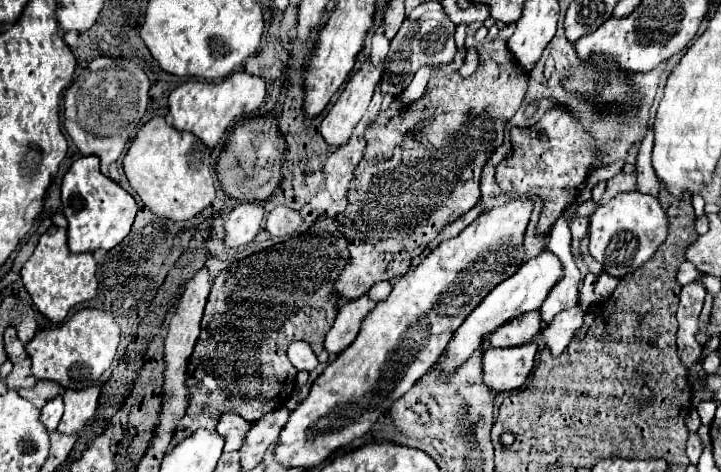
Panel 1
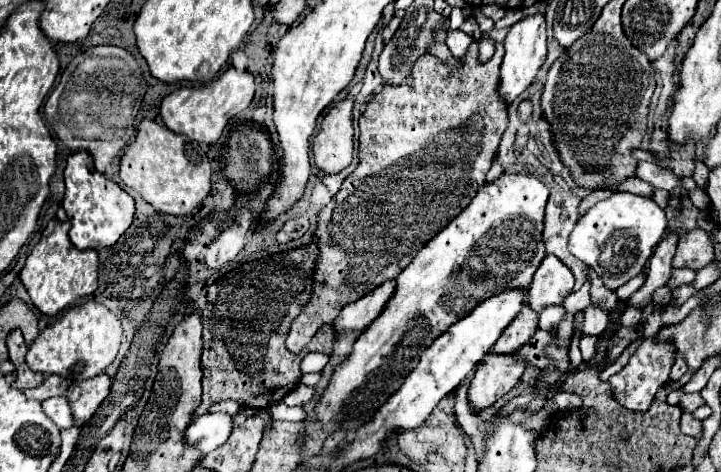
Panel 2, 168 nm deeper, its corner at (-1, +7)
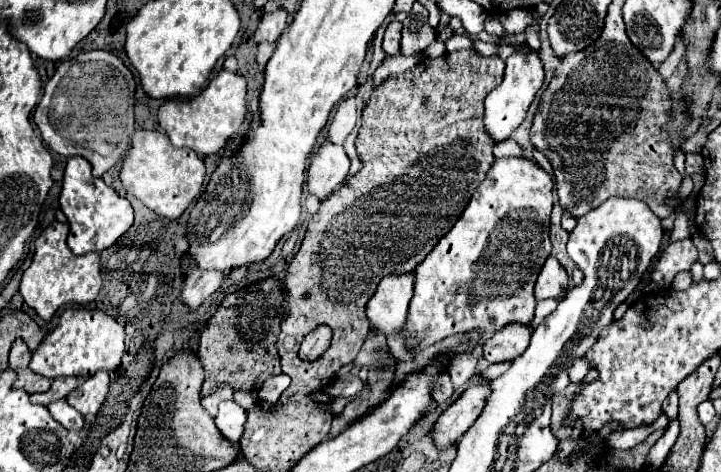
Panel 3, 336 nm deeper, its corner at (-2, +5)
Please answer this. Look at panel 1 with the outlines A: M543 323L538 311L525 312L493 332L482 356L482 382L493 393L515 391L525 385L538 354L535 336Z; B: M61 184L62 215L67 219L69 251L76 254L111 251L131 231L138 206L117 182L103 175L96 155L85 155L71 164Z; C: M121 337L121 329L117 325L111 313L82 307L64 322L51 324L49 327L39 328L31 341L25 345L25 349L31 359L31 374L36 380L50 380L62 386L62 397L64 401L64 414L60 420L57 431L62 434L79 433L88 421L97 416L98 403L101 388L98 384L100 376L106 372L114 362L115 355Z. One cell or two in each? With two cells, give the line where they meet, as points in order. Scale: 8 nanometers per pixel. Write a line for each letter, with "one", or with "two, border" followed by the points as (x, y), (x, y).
A: two, border (532, 341), (512, 347), (488, 346)
B: one
C: two, border (97, 384), (89, 384), (80, 389), (65, 388), (63, 390)

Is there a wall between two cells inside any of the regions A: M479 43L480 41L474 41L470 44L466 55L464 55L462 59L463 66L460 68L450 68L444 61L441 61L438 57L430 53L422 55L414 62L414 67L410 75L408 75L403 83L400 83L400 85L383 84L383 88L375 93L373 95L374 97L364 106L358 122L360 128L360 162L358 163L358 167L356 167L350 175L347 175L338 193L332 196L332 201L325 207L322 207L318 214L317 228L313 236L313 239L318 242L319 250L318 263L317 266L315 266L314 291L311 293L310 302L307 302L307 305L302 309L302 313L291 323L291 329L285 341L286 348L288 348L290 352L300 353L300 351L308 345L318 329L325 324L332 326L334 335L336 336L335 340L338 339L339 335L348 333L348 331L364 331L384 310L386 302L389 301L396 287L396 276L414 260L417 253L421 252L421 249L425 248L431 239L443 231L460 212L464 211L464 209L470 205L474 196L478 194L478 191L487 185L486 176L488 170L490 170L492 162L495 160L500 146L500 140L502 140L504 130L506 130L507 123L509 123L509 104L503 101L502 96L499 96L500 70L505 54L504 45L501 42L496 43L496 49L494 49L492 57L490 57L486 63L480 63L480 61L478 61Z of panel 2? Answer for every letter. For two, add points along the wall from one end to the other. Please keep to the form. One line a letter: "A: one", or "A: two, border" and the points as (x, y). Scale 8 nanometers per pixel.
A: two, border (394, 280), (384, 280), (372, 290), (347, 304), (337, 315), (332, 325)

